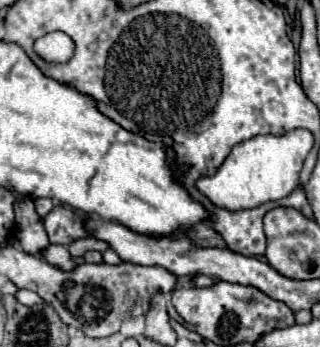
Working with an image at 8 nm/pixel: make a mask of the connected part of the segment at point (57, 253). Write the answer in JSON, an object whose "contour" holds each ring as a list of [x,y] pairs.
{"contour":[[[50,244],[46,246],[46,250],[42,250],[42,256],[48,264],[54,264],[62,270],[72,270],[76,264],[70,260],[68,248],[66,246],[58,246],[58,244]]]}

